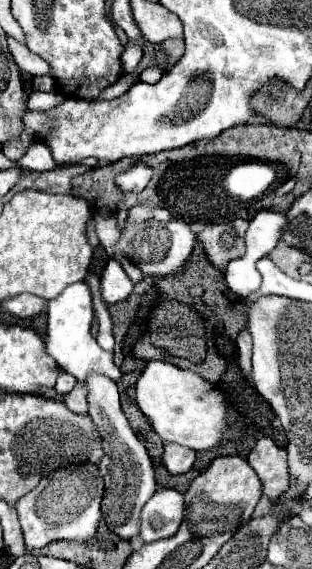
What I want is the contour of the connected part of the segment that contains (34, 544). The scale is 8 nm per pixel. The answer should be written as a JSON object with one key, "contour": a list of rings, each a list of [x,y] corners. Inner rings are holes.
{"contour":[[[92,462],[58,468],[56,472],[46,474],[40,484],[24,494],[16,502],[16,512],[22,524],[24,540],[28,548],[44,548],[54,540],[76,540],[76,542],[92,542],[98,534],[98,524],[102,520],[100,502],[102,502],[104,482],[98,472],[98,466]],[[76,482],[80,482],[80,490],[86,494],[76,494]]]}

